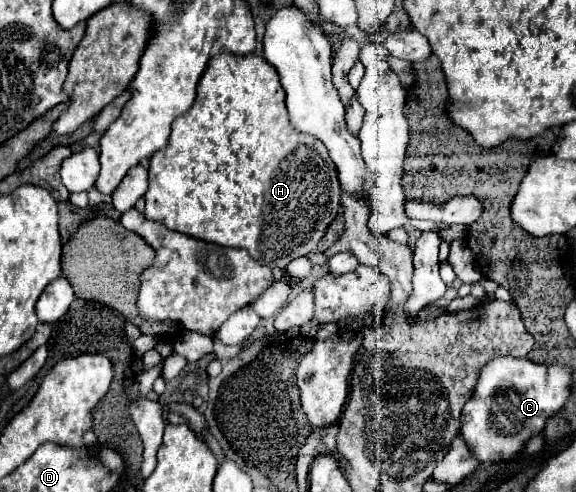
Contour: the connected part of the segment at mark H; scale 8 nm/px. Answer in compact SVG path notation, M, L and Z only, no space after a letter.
M218 54L218 56L214 56L208 62L208 68L198 82L198 92L196 92L196 100L194 100L192 108L184 116L178 116L172 122L172 132L170 132L166 148L158 150L150 158L150 168L148 168L150 184L144 194L144 200L146 200L144 216L148 220L158 220L158 222L166 224L170 230L182 232L186 236L194 236L198 240L206 240L206 242L212 242L218 246L246 248L254 260L270 266L270 268L286 270L286 266L292 260L296 260L298 256L308 256L310 252L314 252L318 248L318 244L322 242L322 238L326 236L328 226L334 222L334 218L340 210L340 182L338 182L336 166L330 160L326 146L318 138L314 138L310 134L302 134L290 124L284 98L286 98L286 94L284 94L284 88L280 86L278 72L262 56L256 56L256 54L246 54L246 56Z

